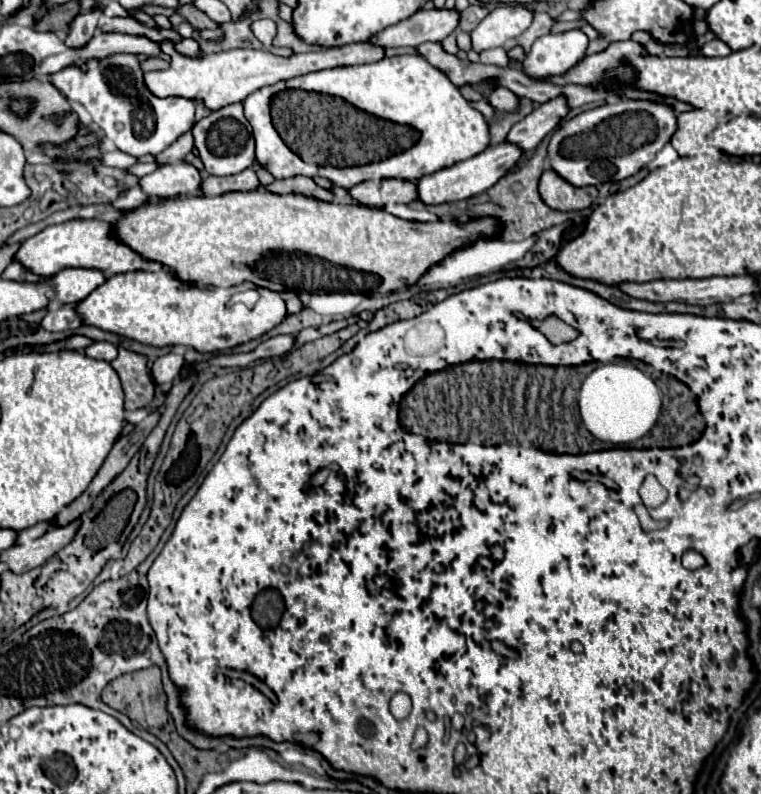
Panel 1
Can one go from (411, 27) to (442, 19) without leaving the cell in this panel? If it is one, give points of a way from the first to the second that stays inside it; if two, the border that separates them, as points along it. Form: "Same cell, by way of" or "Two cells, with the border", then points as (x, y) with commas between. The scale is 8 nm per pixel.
Same cell, by way of (426, 20)

